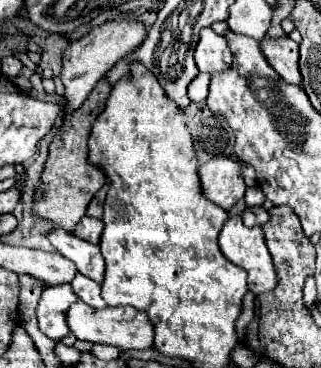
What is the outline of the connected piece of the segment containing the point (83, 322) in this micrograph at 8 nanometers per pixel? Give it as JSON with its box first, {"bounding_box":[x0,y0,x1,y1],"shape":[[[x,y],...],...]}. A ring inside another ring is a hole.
{"bounding_box":[67,301,153,351],"shape":[[[77,301],[71,305],[71,309],[67,313],[67,325],[77,339],[101,343],[101,345],[111,345],[111,347],[117,347],[121,351],[153,347],[153,323],[151,323],[147,313],[137,311],[133,307],[93,309],[93,307],[85,305],[83,301]]]}

